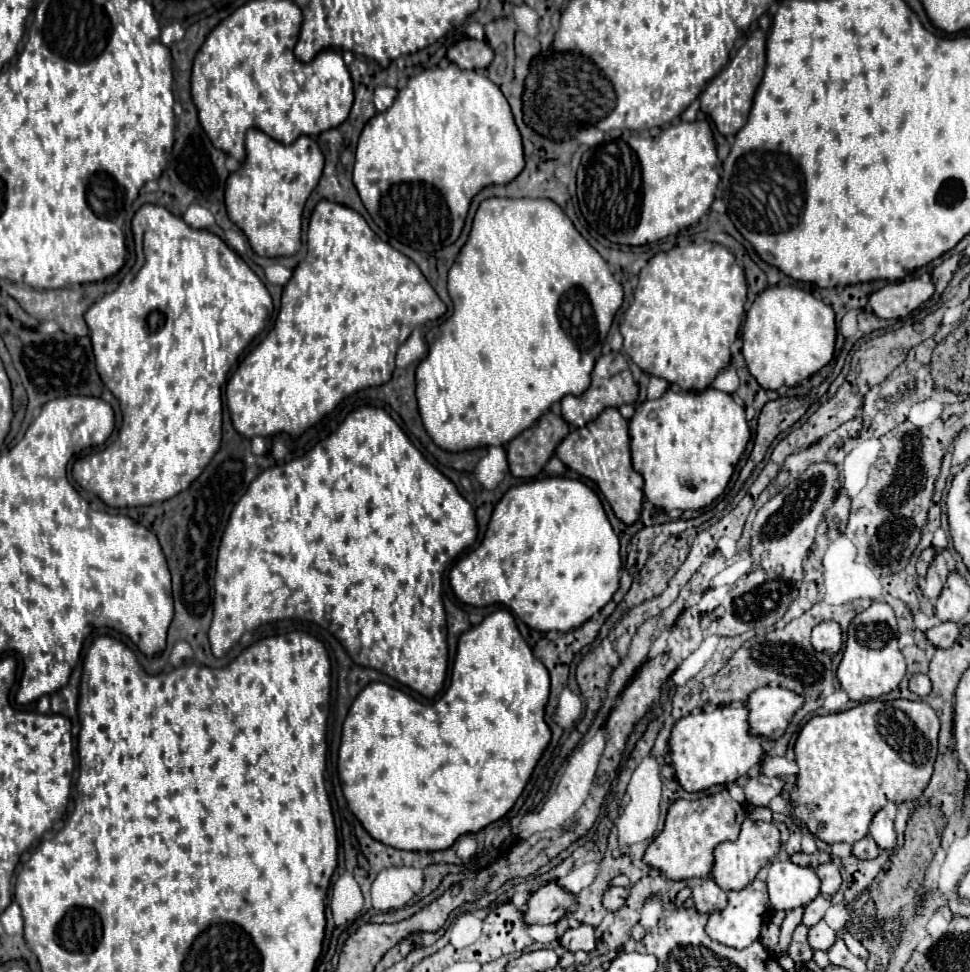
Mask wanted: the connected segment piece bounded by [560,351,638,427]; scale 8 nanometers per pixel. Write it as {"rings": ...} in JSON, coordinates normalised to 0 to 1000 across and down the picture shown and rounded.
{"rings":[[[629,361],[621,367],[616,367],[616,371],[610,380],[610,394],[598,408],[592,408],[592,406],[579,408],[579,413],[577,413],[579,429],[584,435],[588,435],[592,439],[602,439],[604,435],[612,433],[625,419],[639,419],[643,415],[656,415],[656,408],[658,408],[658,396],[652,390],[645,367],[637,361]]]}

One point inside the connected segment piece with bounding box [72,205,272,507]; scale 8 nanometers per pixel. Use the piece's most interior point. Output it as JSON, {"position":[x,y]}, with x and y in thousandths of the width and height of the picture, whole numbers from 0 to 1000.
{"position":[164,356]}

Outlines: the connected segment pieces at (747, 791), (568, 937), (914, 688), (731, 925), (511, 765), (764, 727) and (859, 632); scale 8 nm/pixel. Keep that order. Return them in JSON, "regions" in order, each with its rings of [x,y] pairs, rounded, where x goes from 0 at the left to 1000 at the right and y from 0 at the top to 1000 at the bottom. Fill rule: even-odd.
{"regions":[[[[781,797],[781,799],[773,799],[767,803],[767,818],[769,824],[773,828],[779,830],[790,830],[794,826],[796,820],[804,818],[808,806],[804,799],[790,799],[790,797]]],[[[598,952],[594,956],[586,956],[579,966],[577,966],[579,974],[586,976],[588,980],[594,980],[594,978],[610,978],[614,976],[614,970],[616,970],[616,964],[612,962],[612,954],[608,952]]],[[[946,692],[946,694],[940,694],[940,697],[938,697],[938,711],[940,711],[940,713],[944,713],[944,715],[948,715],[948,717],[955,717],[955,715],[959,713],[959,709],[961,709],[961,703],[959,703],[957,694]]],[[[777,904],[769,915],[751,917],[751,933],[734,939],[730,943],[728,960],[744,972],[751,972],[751,974],[757,974],[757,976],[767,976],[784,964],[784,954],[790,948],[790,943],[794,943],[790,908],[786,904]]],[[[524,627],[505,631],[495,643],[474,653],[464,699],[470,701],[470,717],[447,725],[437,725],[398,703],[381,703],[365,719],[353,746],[348,797],[359,830],[388,865],[406,873],[462,873],[474,859],[493,857],[520,841],[540,814],[569,756],[561,744],[565,690],[548,674]],[[478,717],[487,717],[487,738],[485,727],[482,734],[478,731]]],[[[800,705],[777,709],[769,721],[773,754],[800,762],[806,758],[812,742],[827,725],[829,717]]],[[[899,620],[893,629],[882,633],[874,643],[874,655],[868,680],[864,684],[864,701],[874,717],[882,723],[905,719],[928,705],[934,694],[934,680],[926,668],[926,645],[922,629],[915,620]]]]}

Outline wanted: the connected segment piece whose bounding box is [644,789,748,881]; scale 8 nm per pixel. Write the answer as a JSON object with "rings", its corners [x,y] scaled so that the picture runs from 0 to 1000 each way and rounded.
{"rings":[[[742,812],[730,820],[707,824],[697,822],[687,838],[682,857],[670,867],[664,878],[664,886],[685,898],[693,906],[705,906],[715,902],[730,902],[734,894],[734,876],[744,865],[757,865],[763,857],[765,845],[771,841],[769,832],[757,824],[751,812]]]}

